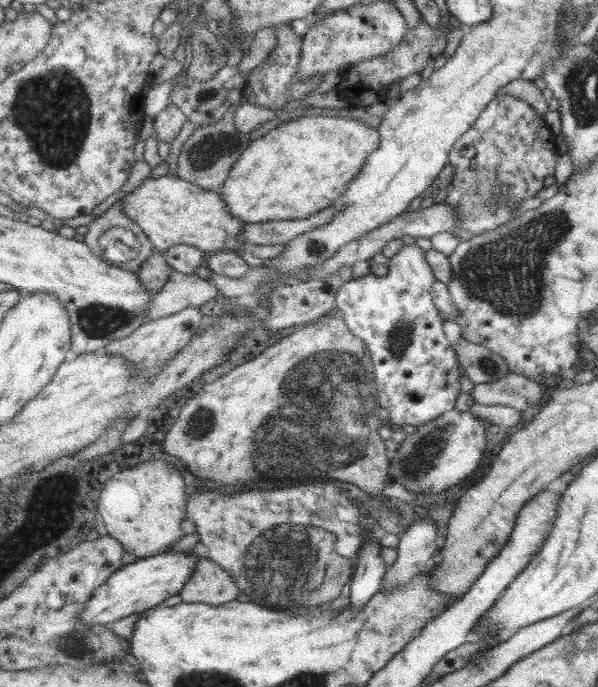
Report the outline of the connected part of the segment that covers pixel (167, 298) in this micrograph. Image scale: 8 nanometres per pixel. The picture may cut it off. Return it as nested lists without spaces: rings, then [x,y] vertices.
[[[173,268],[170,282],[162,292],[153,295],[153,302],[147,308],[149,321],[172,316],[194,306],[204,306],[220,296],[219,288],[212,281]]]

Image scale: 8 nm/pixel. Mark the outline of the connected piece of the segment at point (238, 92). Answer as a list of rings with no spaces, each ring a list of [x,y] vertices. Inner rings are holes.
[[[226,65],[218,74],[215,74],[216,78],[214,80],[208,80],[208,82],[200,82],[200,80],[194,78],[185,78],[188,81],[190,90],[188,88],[186,90],[175,90],[174,94],[172,94],[172,102],[188,115],[188,119],[196,125],[197,129],[218,123],[220,120],[223,120],[236,102],[241,102],[244,98],[244,91],[248,87],[251,73],[252,70],[246,73],[242,72],[238,65]]]

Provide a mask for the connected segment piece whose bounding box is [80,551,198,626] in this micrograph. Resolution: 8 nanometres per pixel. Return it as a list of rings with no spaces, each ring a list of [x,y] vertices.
[[[170,551],[146,559],[140,559],[136,563],[126,565],[98,589],[94,599],[88,603],[85,612],[81,614],[82,624],[94,626],[94,624],[110,625],[116,620],[128,618],[132,614],[148,612],[156,609],[172,596],[181,595],[184,588],[190,583],[198,569],[198,558],[192,553],[177,553]]]

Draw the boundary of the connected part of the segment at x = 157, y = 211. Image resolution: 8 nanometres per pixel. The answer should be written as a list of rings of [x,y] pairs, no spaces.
[[[179,174],[149,178],[138,190],[120,200],[124,214],[146,231],[155,248],[164,254],[178,244],[191,244],[209,254],[232,252],[242,246],[251,250],[241,241],[246,223],[234,218],[226,199],[217,191],[206,190]]]

